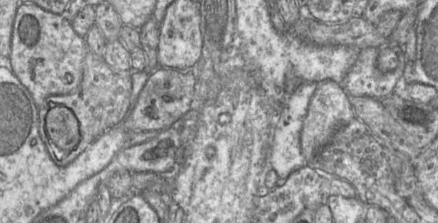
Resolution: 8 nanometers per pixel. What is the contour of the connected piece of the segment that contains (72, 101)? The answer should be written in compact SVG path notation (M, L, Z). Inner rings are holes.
M90 50L84 59L82 80L73 92L66 95L51 95L46 98L42 106L38 108L39 114L39 136L55 165L68 165L75 160L88 146L92 144L103 133L111 128L122 124L130 112L131 107L131 74L113 70L103 59ZM65 106L69 108L80 124L81 139L79 144L64 159L57 159L52 142L45 129L45 118L48 110L53 107Z

